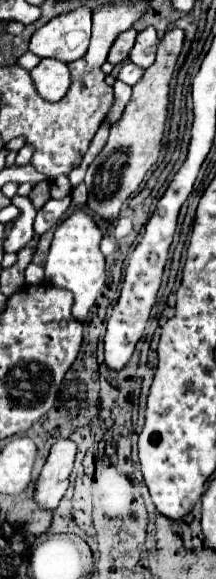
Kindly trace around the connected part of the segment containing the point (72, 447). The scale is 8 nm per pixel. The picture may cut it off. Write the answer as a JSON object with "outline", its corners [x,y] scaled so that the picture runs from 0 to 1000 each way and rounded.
{"outline":[[[264,760],[236,770],[227,791],[190,812],[162,843],[162,860],[190,874],[227,881],[264,877],[273,864],[292,860],[319,839],[319,819],[338,812],[347,784],[356,784],[356,767],[338,760]]]}

